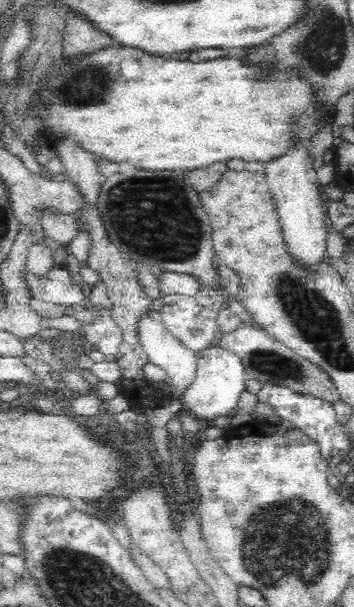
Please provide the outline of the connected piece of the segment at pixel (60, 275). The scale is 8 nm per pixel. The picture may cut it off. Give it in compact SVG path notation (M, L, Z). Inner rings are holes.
M57 265L51 269L46 278L38 278L27 273L26 277L34 296L31 308L41 318L53 319L71 314L76 318L73 308L76 308L81 300L81 287L73 284L68 274L69 271L64 265ZM47 308L63 308L63 312L59 310L51 314ZM67 308L71 310L71 314L65 314Z

